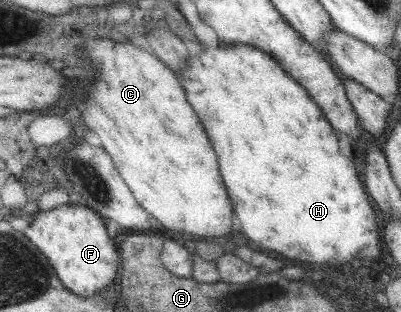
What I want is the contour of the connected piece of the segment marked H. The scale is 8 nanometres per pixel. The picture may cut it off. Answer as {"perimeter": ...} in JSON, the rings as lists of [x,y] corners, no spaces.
{"perimeter":[[[229,43],[217,46],[217,49],[203,49],[196,56],[190,56],[184,69],[180,69],[179,78],[182,79],[183,89],[187,94],[188,102],[199,116],[205,126],[208,138],[217,154],[221,175],[229,197],[233,201],[234,215],[237,226],[243,230],[249,241],[257,243],[258,249],[276,251],[281,257],[289,257],[291,263],[331,263],[350,264],[357,259],[379,259],[383,255],[383,240],[381,231],[381,213],[376,205],[371,202],[371,196],[366,192],[363,181],[359,179],[359,171],[353,164],[353,159],[341,154],[339,140],[333,132],[334,127],[324,116],[323,110],[315,103],[315,100],[307,91],[299,85],[295,79],[287,75],[286,71],[272,58],[272,55],[261,51],[257,47],[243,45],[241,43]]]}

